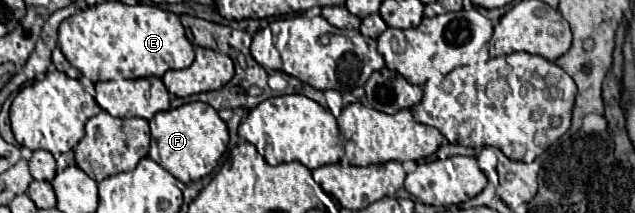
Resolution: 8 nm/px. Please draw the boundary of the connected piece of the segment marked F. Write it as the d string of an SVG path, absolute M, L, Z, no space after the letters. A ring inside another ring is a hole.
M189 102L151 118L151 158L181 182L193 182L213 172L227 150L227 124L205 102Z

